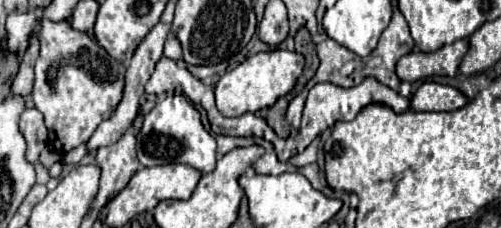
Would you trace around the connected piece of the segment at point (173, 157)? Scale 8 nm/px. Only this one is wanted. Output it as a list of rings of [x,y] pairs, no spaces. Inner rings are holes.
[[[181,95],[165,99],[145,115],[143,127],[137,135],[137,157],[145,167],[165,165],[165,163],[185,163],[201,173],[213,171],[215,167],[215,137],[201,123],[201,113]]]

